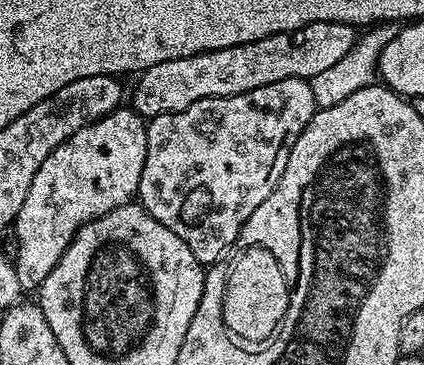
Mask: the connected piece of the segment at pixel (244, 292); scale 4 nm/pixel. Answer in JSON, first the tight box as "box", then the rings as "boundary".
{"box":[224,243,290,347],"boundary":[[[254,243],[251,249],[246,249],[234,262],[229,262],[226,271],[226,286],[224,287],[224,327],[230,336],[246,347],[262,347],[277,333],[282,325],[284,315],[290,302],[290,285],[284,279],[284,271],[270,249],[265,249],[261,243]]]}

